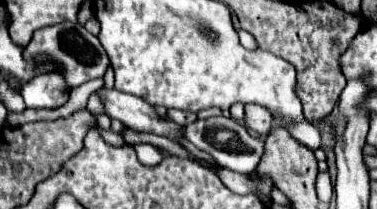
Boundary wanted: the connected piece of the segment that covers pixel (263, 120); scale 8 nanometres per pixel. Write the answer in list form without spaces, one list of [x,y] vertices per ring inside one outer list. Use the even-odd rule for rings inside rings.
[[[246,104],[244,112],[246,112],[244,126],[248,130],[258,132],[260,136],[266,136],[270,132],[270,128],[272,128],[272,114],[266,108],[262,108],[258,104]]]

